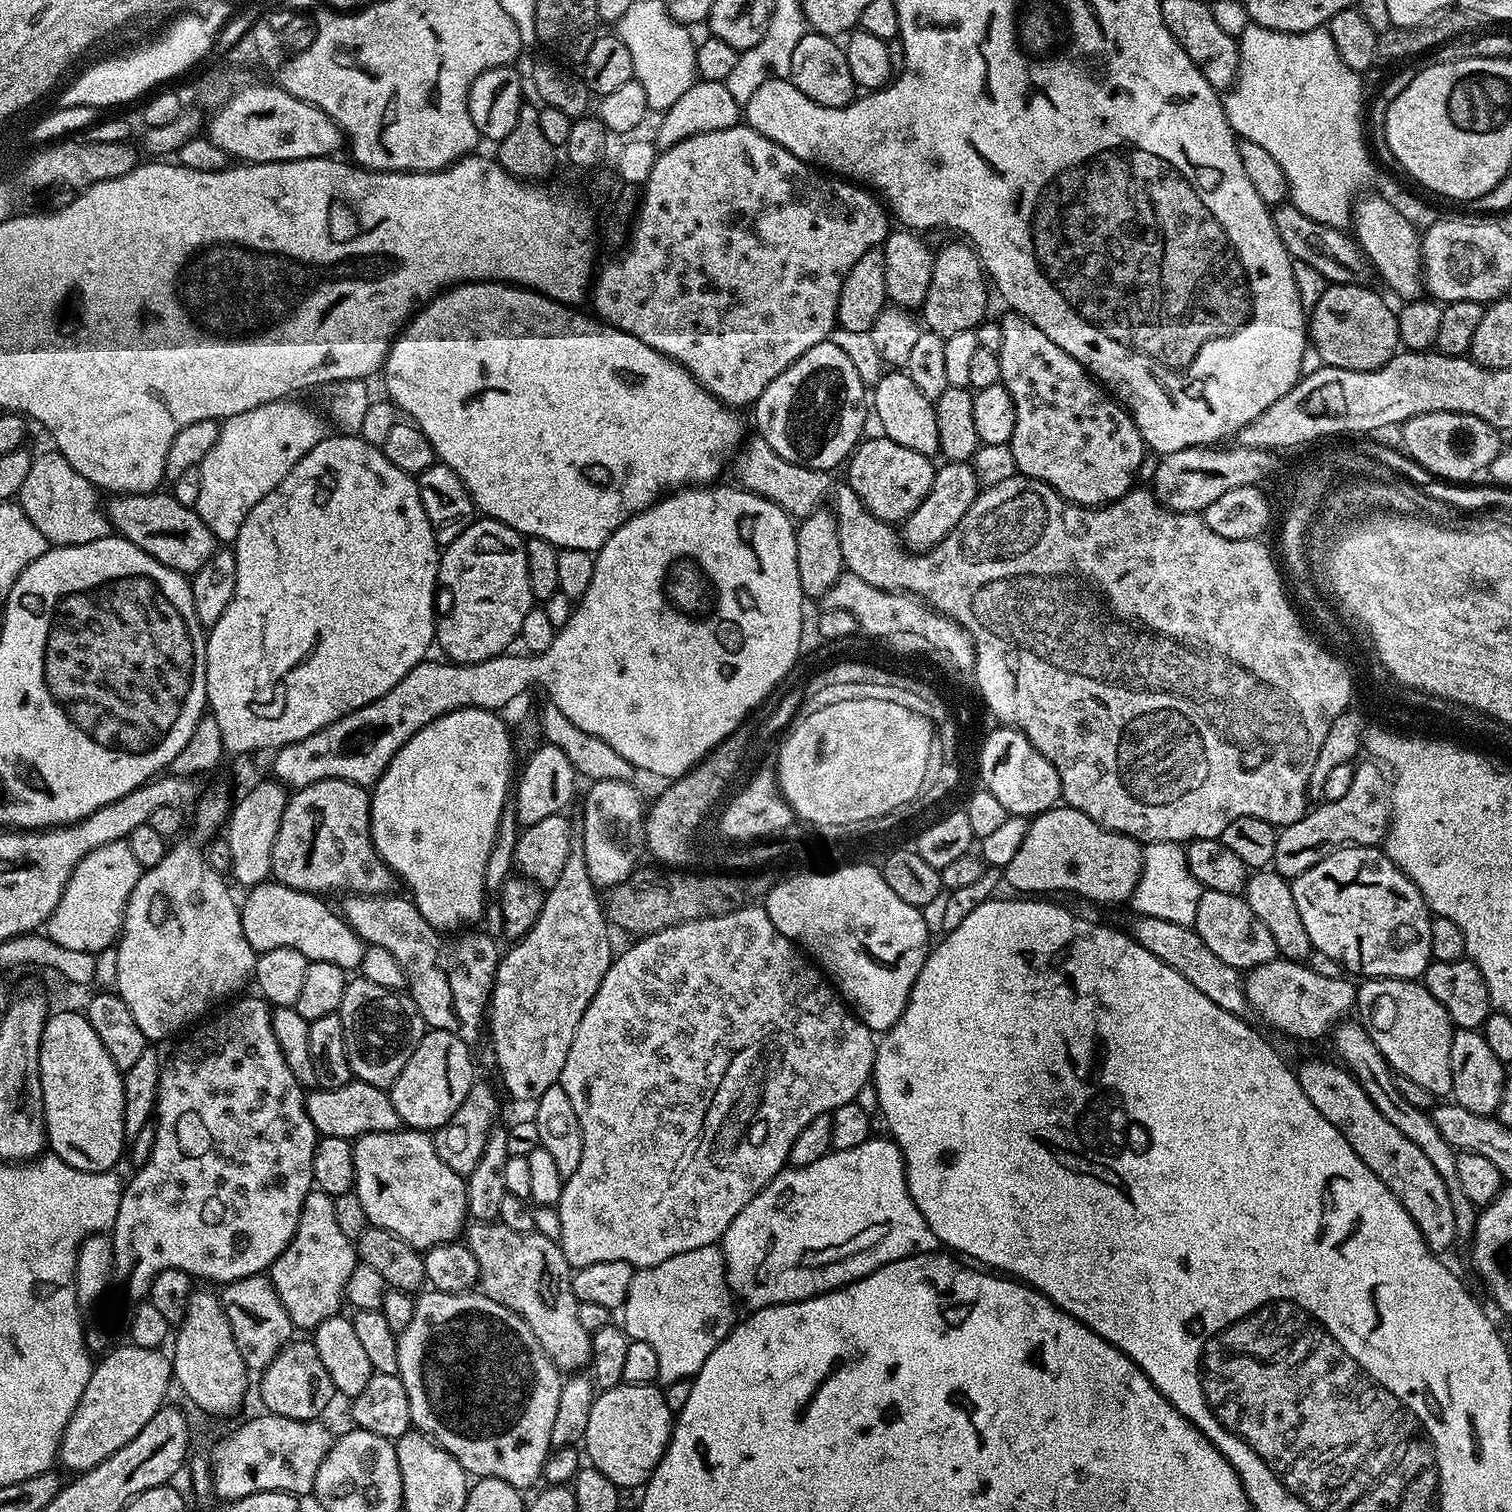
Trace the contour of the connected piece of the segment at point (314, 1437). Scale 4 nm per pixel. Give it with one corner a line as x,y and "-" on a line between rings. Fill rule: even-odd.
263,1415
238,1425
212,1448
212,1490
224,1502
259,1492
291,1492
297,1498
304,1498
312,1492
318,1466
322,1466
322,1458
332,1448
334,1432
323,1424
323,1419
295,1420

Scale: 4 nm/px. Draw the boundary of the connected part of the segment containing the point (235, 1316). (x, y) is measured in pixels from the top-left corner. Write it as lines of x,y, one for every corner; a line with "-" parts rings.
267,1275
247,1276
233,1284
223,1285
222,1303
224,1313
230,1322
230,1334
234,1334
234,1346
242,1354
242,1362
249,1373
259,1374
264,1367
284,1349
284,1345
293,1339
294,1329
286,1314
286,1306
276,1293

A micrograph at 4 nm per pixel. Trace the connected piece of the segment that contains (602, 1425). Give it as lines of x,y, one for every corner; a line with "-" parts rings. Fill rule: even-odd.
626,1384
605,1388
593,1399
590,1419
582,1437
583,1455
621,1490
639,1489
648,1483
668,1449
674,1413
666,1406
663,1391
656,1384

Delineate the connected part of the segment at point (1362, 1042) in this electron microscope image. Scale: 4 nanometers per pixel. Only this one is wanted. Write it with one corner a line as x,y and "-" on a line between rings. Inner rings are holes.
1352,1018
1345,1019
1332,1029
1331,1040
1333,1046
1336,1047
1337,1054
1340,1055
1339,1063
1351,1072
1353,1078
1362,1086
1362,1090
1366,1090
1370,1102
1374,1102
1377,1110
1391,1124
1398,1126
1398,1130
1402,1130
1402,1134
1406,1134
1406,1138
1410,1138
1410,1142
1414,1142
1414,1146
1418,1146
1418,1150
1422,1150
1422,1154
1426,1154
1426,1158
1430,1158
1430,1166
1434,1166
1434,1170
1438,1170
1438,1174
1442,1177
1442,1182
1446,1182
1446,1190
1450,1194
1450,1207
1454,1210
1456,1219
1457,1241
1471,1241
1472,1235
1476,1233
1478,1208
1477,1205
1470,1202
1470,1198
1466,1198
1466,1190
1462,1190
1462,1182
1458,1178
1456,1149
1450,1146
1450,1142
1446,1142
1446,1138
1442,1138
1442,1134
1438,1134
1438,1126
1432,1124
1431,1115
1425,1109
1410,1106
1410,1102
1406,1102
1406,1098
1402,1098
1402,1094
1398,1094
1396,1076
1392,1067
1388,1065
1386,1058
1378,1050
1378,1046
1374,1046
1374,1038
1370,1038
1370,1034
1364,1029
1363,1024

